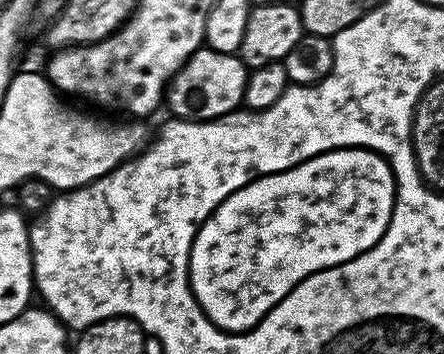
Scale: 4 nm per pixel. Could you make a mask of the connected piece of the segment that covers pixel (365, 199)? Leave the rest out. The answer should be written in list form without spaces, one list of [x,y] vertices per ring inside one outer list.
[[[335,148],[332,152],[322,152],[320,156],[309,158],[297,166],[284,172],[274,172],[268,176],[258,176],[241,190],[237,190],[225,202],[215,207],[215,213],[197,230],[191,243],[191,253],[187,259],[187,278],[191,281],[191,293],[203,307],[203,312],[218,328],[225,332],[238,334],[255,327],[276,304],[290,294],[306,276],[320,272],[326,268],[338,268],[344,260],[352,260],[362,252],[369,251],[385,234],[387,221],[393,214],[395,205],[395,176],[391,173],[390,163],[380,153],[372,152],[370,148]]]

